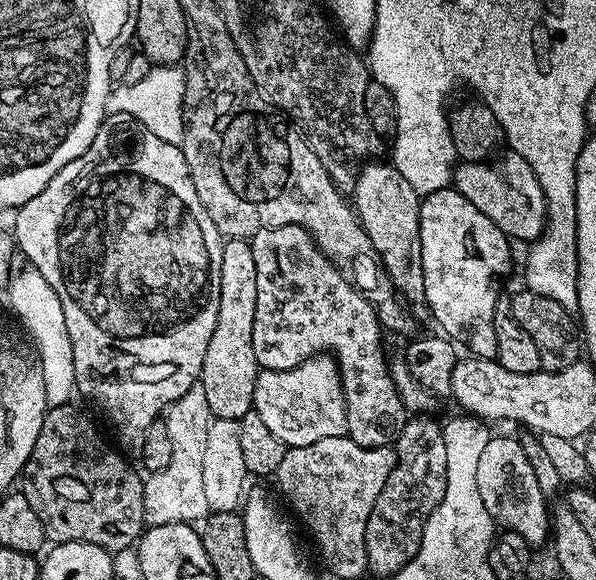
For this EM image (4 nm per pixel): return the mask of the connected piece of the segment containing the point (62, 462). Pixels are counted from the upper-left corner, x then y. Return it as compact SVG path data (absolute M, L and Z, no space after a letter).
M73 405L50 407L46 411L43 429L39 429L35 449L31 449L31 457L25 463L19 483L20 486L25 486L22 487L23 494L27 501L31 501L31 509L39 513L39 521L43 521L45 538L50 544L83 541L99 545L110 553L116 553L130 550L140 540L147 527L145 479L133 472L133 467L125 460L128 458L124 454L114 451L101 440L96 425L83 412L76 411Z

